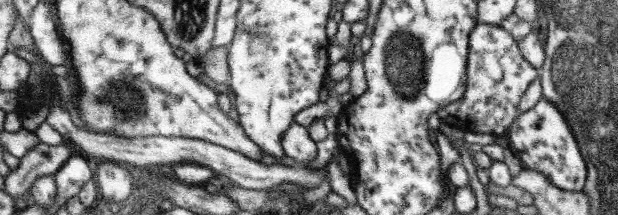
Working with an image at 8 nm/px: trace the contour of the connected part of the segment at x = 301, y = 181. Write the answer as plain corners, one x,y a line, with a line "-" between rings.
63,106
50,109
46,119
50,126
60,134
64,134
70,141
76,143
82,153
93,155
102,160
114,160
127,166
144,167
145,165
164,165
165,163
179,164
182,161
190,161
191,164
200,164
212,168
219,176
224,175
230,181
239,186
253,190
268,190
282,185
282,183
294,183
296,186
310,189
317,188
328,179
328,169
307,168
299,166
284,166
283,164
264,165
246,157
239,151
203,140
181,138
178,136
151,135
138,138
126,138
114,134
103,134
86,128
80,128
72,123
72,115

